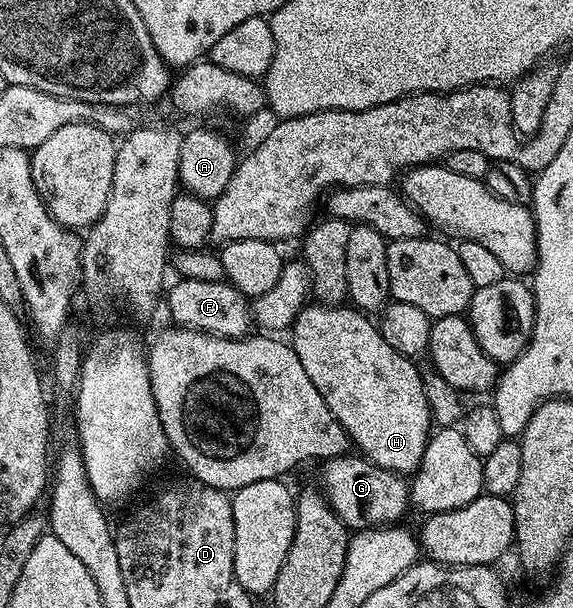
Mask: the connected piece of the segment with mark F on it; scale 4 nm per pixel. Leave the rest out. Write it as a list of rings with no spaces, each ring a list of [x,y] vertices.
[[[177,279],[177,284],[166,292],[171,323],[181,328],[193,328],[195,332],[209,332],[212,336],[225,336],[239,340],[249,335],[252,323],[252,309],[249,297],[244,296],[232,284],[220,281],[198,281]]]

